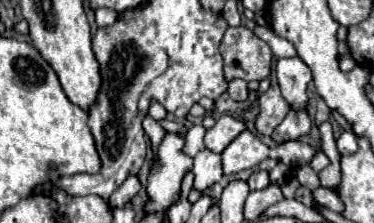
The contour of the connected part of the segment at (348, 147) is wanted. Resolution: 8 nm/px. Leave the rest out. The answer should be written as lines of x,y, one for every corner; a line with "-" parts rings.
346,131
346,133
336,141
336,147
338,147
338,151
340,151
342,155
352,155
352,153
358,149
358,139
356,139
354,133

